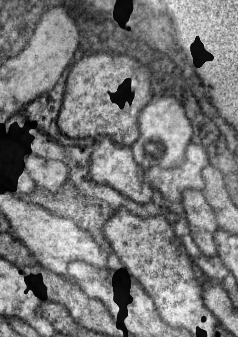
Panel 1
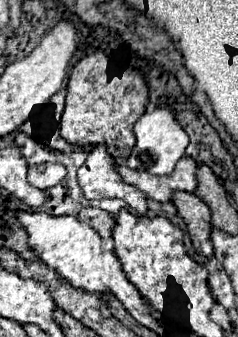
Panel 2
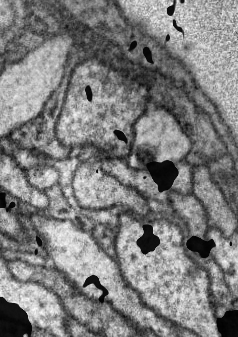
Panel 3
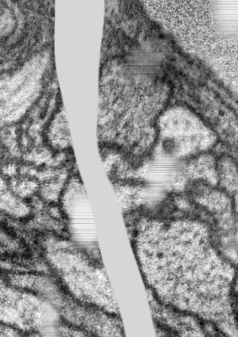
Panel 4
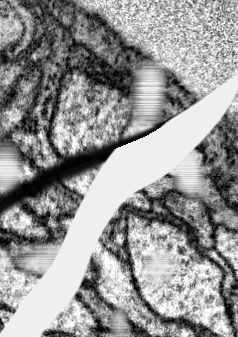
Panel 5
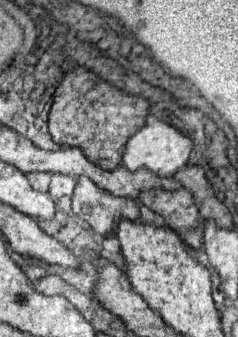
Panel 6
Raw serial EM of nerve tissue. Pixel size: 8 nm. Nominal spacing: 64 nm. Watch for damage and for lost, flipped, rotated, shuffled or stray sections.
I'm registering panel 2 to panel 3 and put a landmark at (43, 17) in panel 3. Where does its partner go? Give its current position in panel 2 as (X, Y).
(44, 21)

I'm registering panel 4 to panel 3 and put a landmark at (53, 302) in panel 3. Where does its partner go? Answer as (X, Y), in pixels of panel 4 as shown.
(38, 304)

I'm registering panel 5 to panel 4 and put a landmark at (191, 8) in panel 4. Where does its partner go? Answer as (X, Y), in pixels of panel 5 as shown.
(164, 12)

